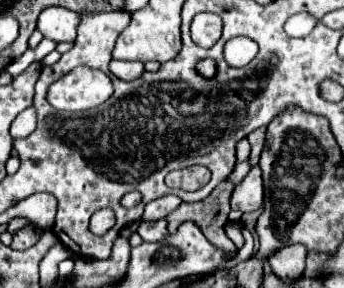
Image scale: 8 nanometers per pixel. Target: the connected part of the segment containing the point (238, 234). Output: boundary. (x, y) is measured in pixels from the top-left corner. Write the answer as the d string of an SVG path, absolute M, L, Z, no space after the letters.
M240 219L237 222L228 221L224 226L225 233L238 249L240 249L245 243L244 237L242 235L242 227L244 224L245 223L242 221L242 219Z

